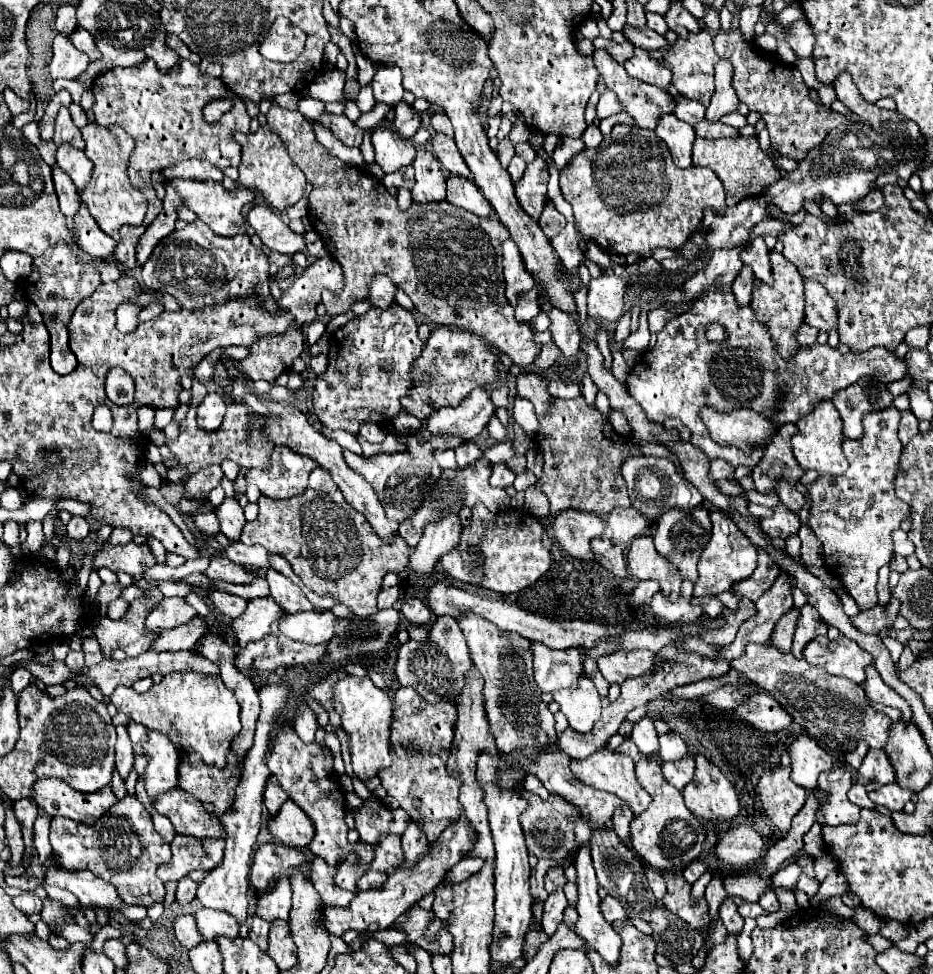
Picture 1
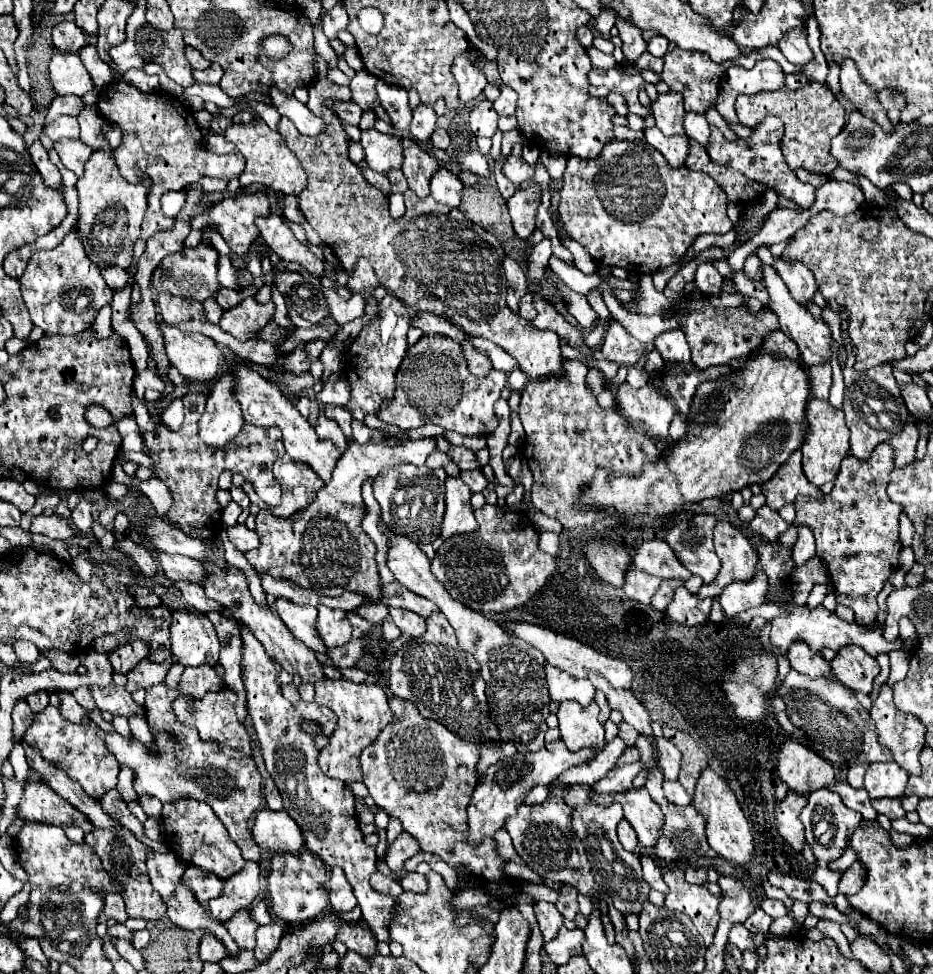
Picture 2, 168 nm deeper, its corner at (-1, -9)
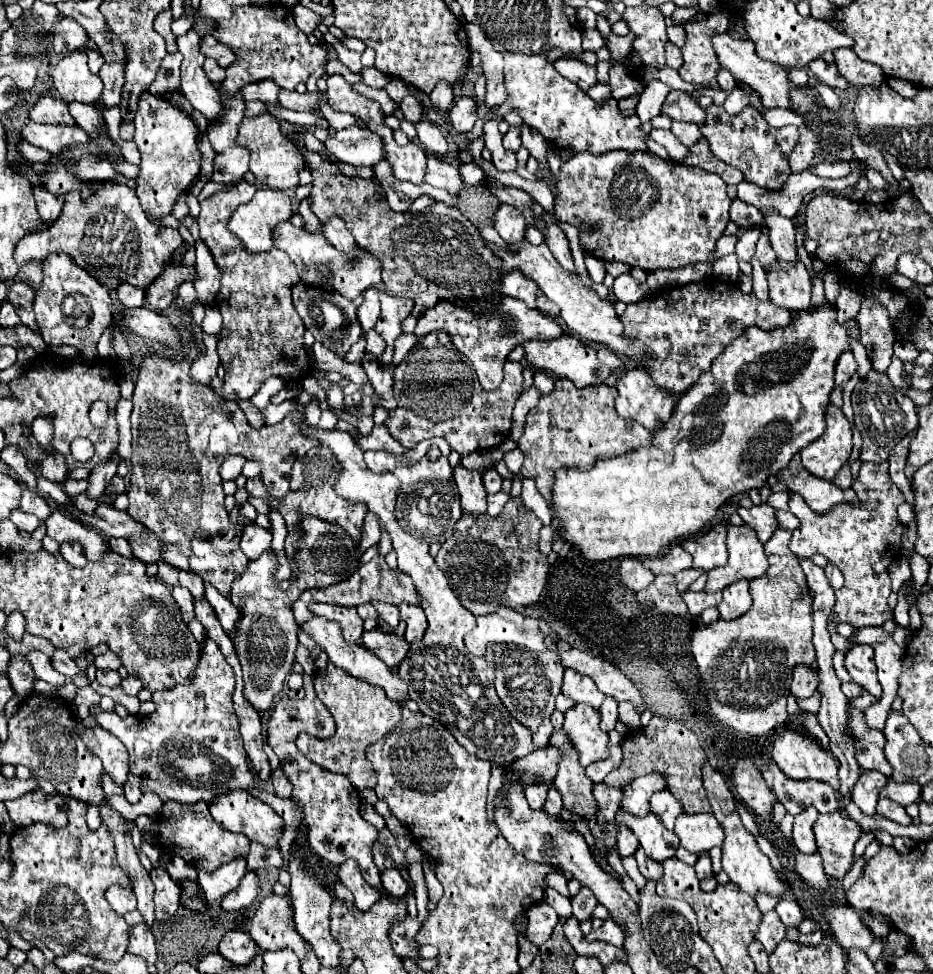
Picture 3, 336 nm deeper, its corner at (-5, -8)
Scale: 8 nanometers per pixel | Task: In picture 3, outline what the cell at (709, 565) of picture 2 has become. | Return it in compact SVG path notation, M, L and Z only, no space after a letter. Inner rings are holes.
M714 525L706 533L684 539L680 545L694 557L694 569L716 569L726 565L726 525Z

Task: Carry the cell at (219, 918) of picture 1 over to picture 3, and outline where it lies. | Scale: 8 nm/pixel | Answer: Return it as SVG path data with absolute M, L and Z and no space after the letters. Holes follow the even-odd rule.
M268 895L256 909L250 921L250 937L262 951L290 947L298 957L304 957L306 943L290 925L292 911L284 895Z

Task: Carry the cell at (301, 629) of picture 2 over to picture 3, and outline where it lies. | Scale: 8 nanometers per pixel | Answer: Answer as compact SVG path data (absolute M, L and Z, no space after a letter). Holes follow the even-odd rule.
M314 615L312 619L304 621L304 623L300 625L300 629L302 629L304 633L308 633L308 635L316 641L316 645L328 655L330 663L334 663L336 667L344 669L346 673L352 673L352 677L358 677L358 679L364 679L366 683L372 683L372 685L382 687L382 689L388 693L388 697L390 697L392 701L400 701L400 699L404 699L404 697L408 695L408 687L404 685L404 681L400 681L398 675L392 675L392 673L388 671L388 665L386 665L386 663L382 663L376 655L372 655L370 651L366 651L366 649L360 647L358 643L346 643L346 641L344 641L344 637L342 637L342 633L340 633L340 625L328 621L326 617Z

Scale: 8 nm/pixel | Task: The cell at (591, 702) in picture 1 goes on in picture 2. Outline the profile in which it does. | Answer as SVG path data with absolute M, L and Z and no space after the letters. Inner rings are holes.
M564 700L560 702L556 716L560 736L568 750L576 752L582 748L590 748L598 752L604 748L604 726L598 722L598 706L594 702L584 708L578 702Z

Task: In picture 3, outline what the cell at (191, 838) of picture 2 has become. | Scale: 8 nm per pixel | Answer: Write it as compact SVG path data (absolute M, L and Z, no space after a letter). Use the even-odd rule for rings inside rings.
M166 801L164 811L158 817L158 835L156 843L162 847L166 853L180 855L186 859L186 863L200 867L200 869L216 869L216 865L224 865L228 861L234 861L238 857L246 857L250 849L250 841L244 835L228 833L222 829L214 817L210 815L208 803L198 801L194 805L184 805L178 801Z

